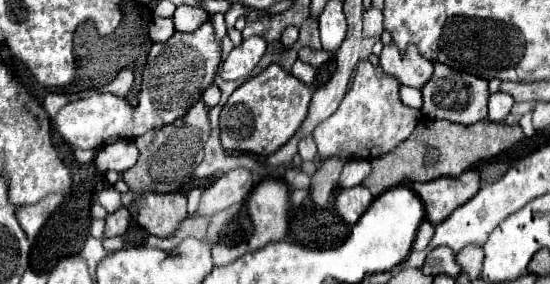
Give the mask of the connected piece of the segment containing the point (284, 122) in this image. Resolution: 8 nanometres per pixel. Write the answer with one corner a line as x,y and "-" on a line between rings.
270,64
262,74
246,80
232,92
220,114
220,140
224,150
270,156
284,146
306,118
312,88
302,84
278,64

